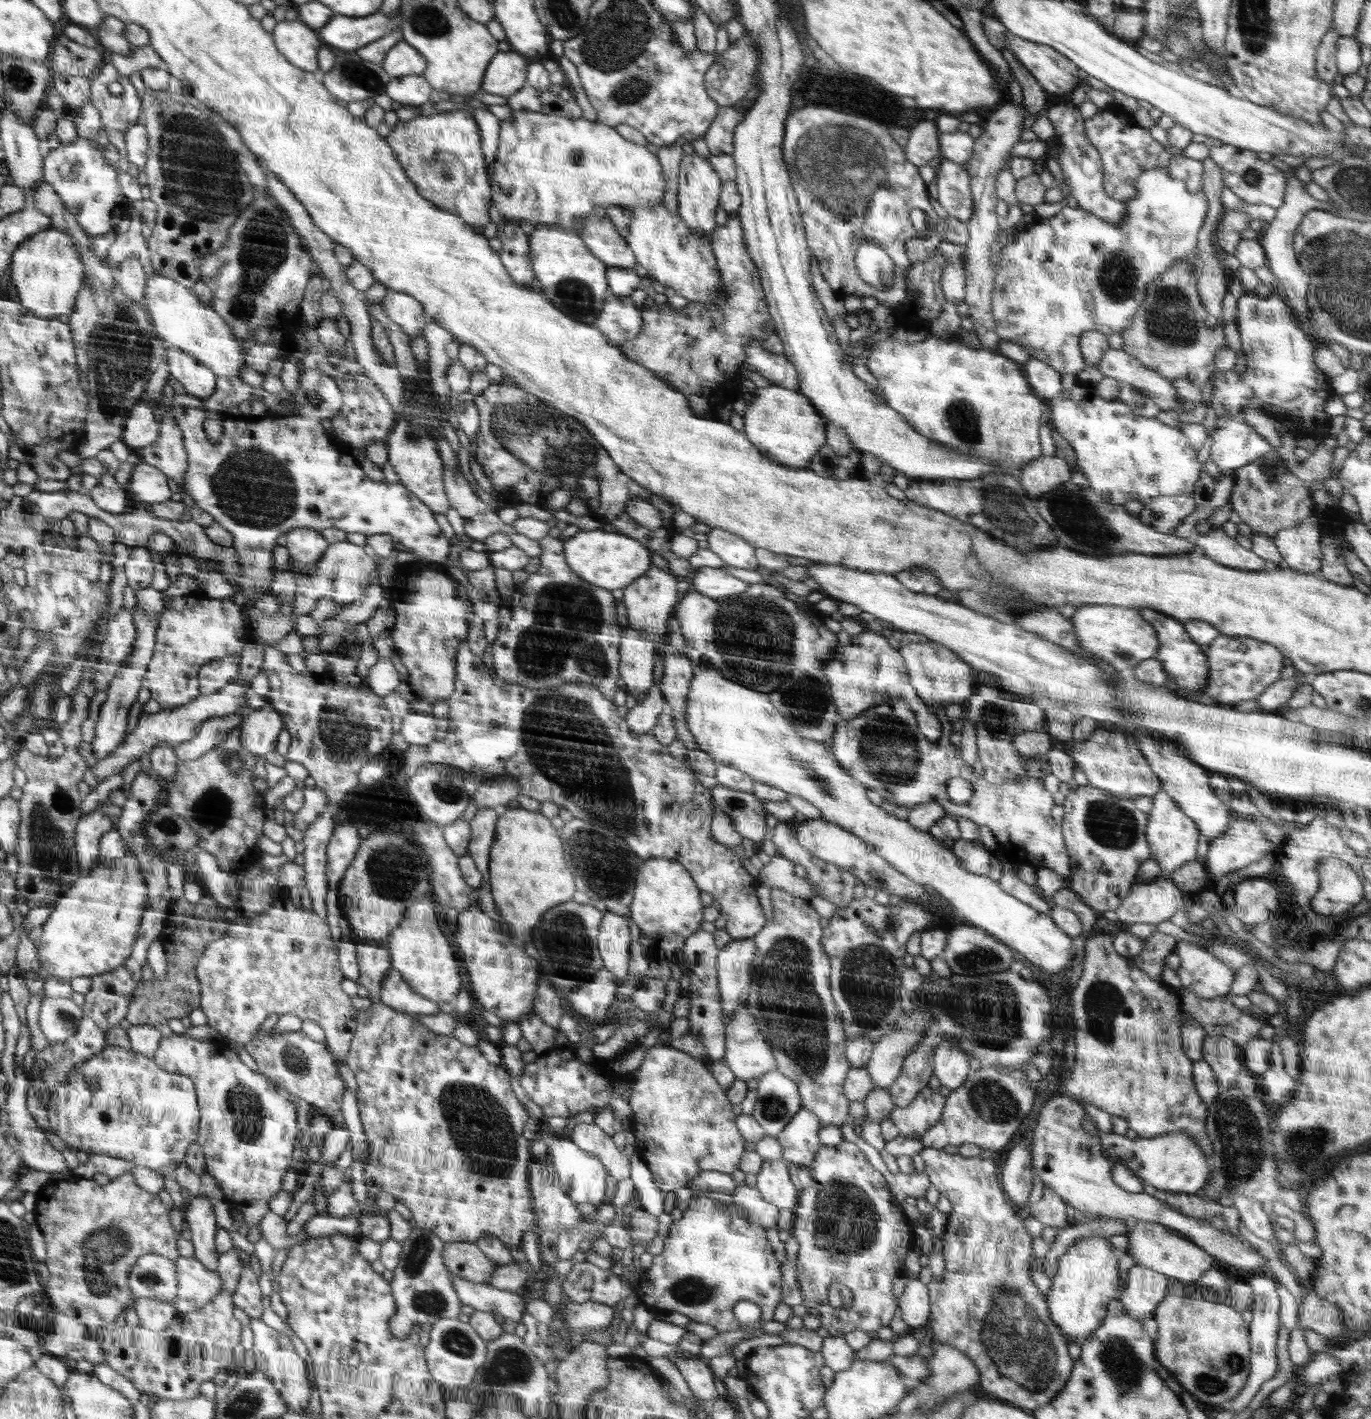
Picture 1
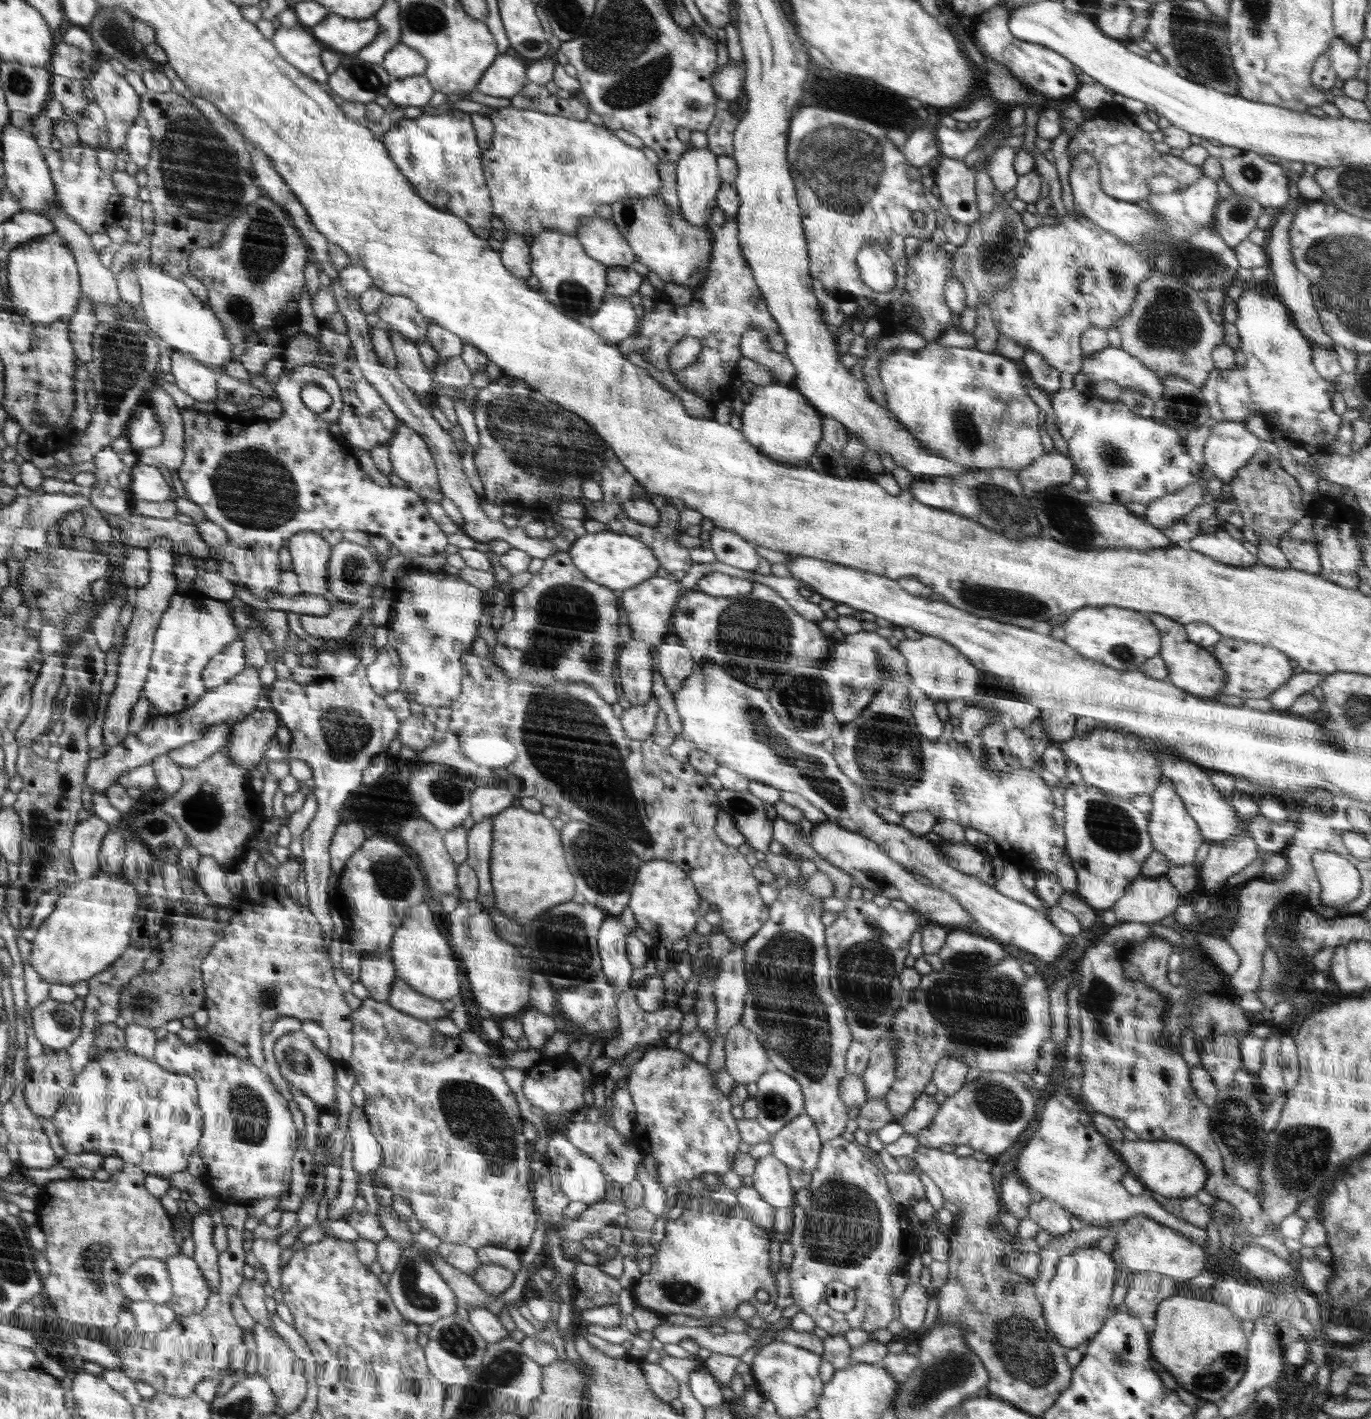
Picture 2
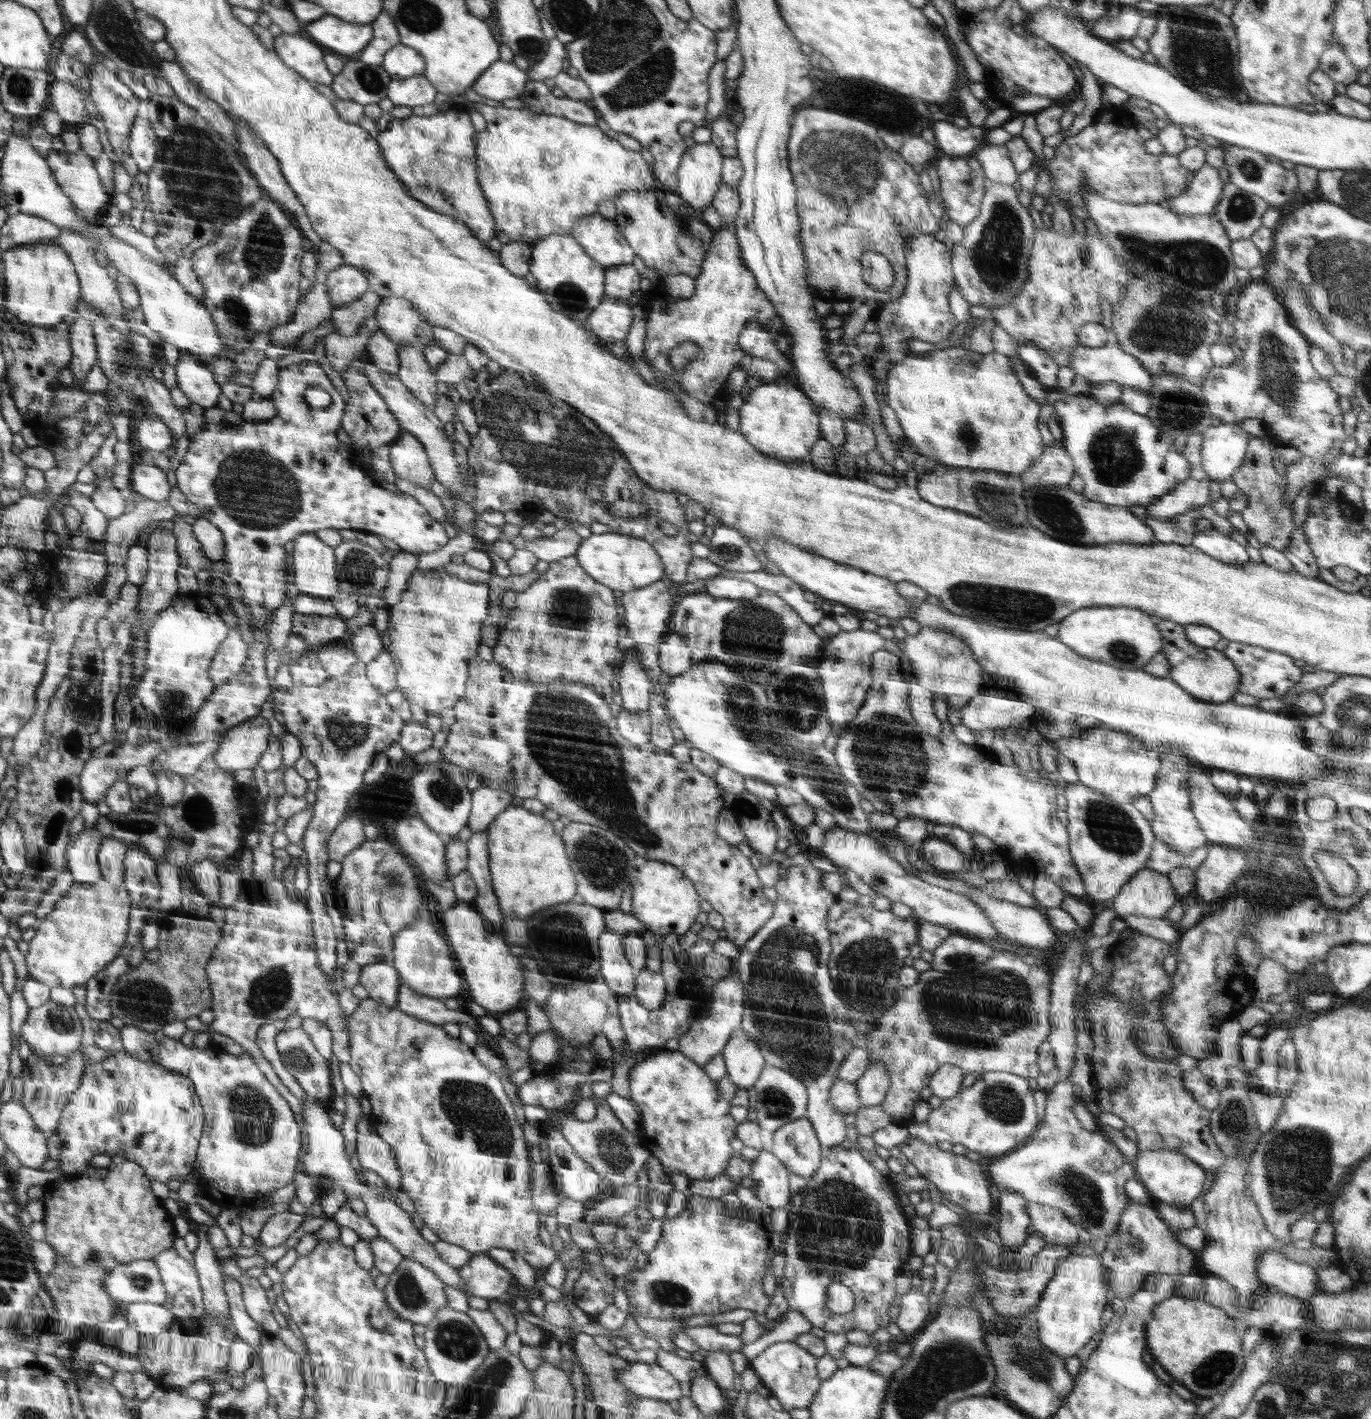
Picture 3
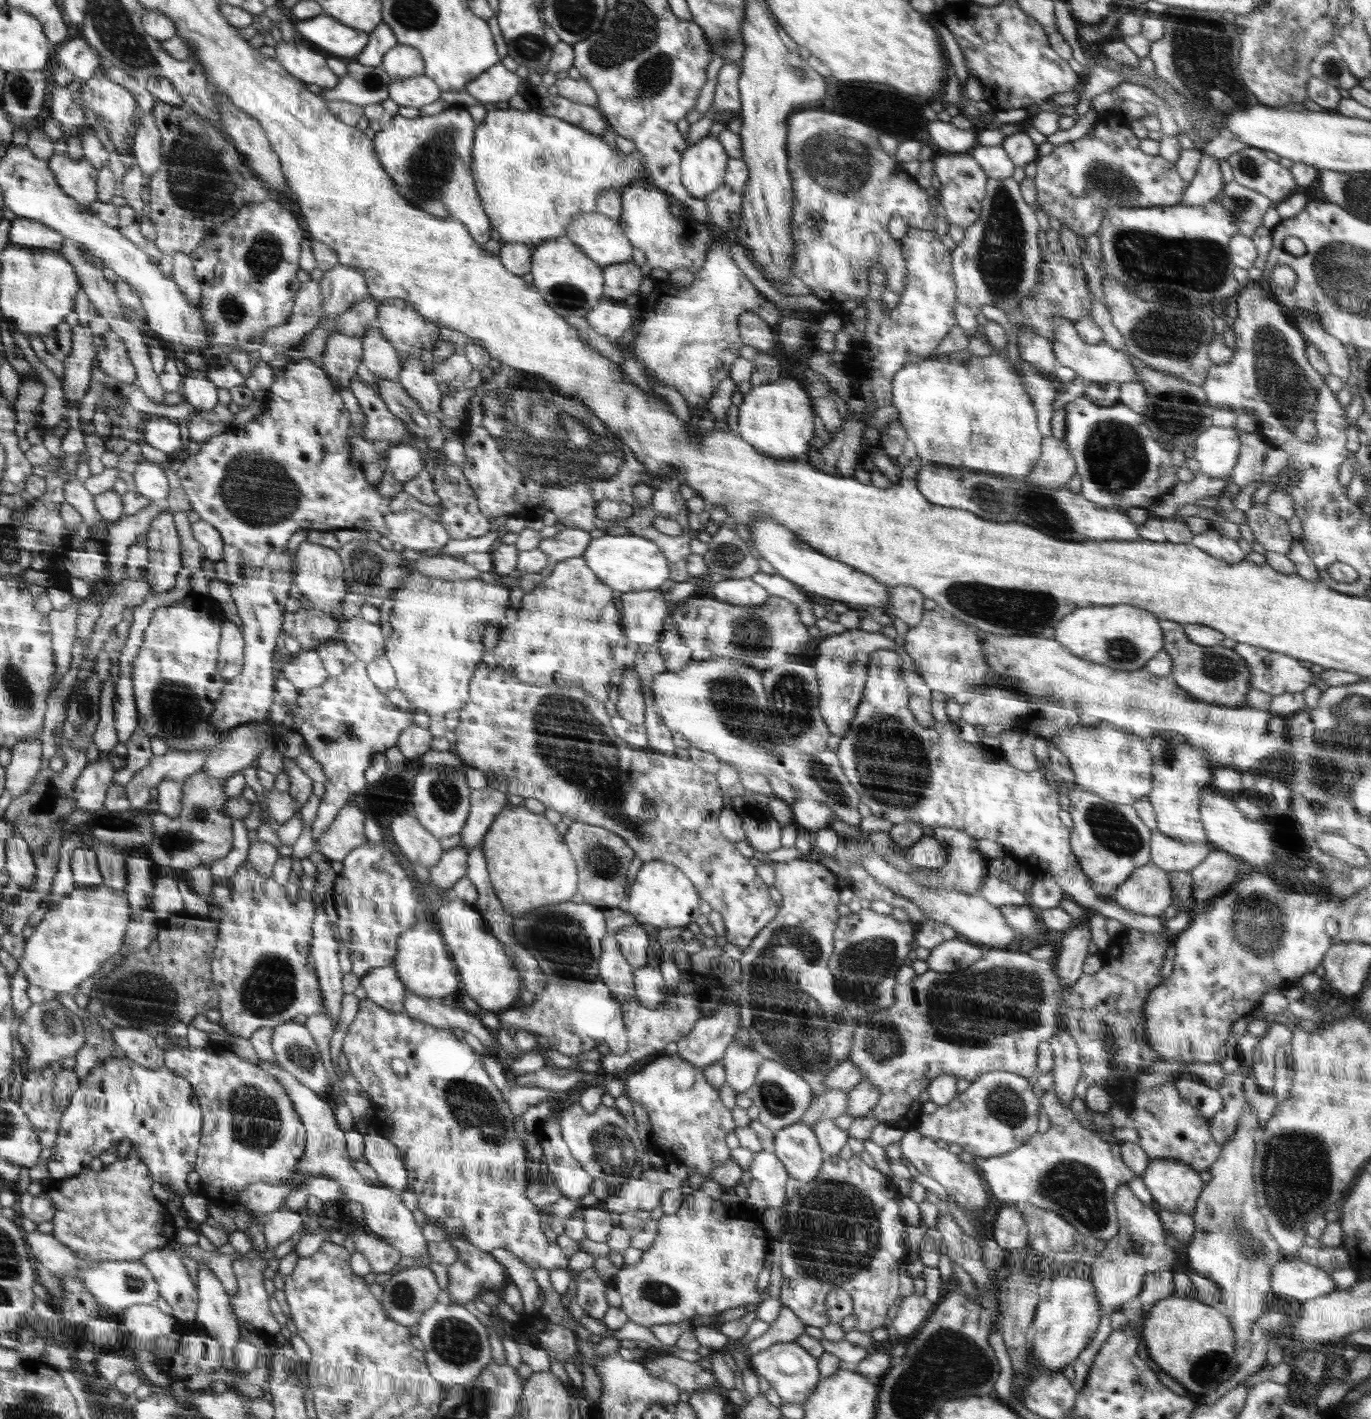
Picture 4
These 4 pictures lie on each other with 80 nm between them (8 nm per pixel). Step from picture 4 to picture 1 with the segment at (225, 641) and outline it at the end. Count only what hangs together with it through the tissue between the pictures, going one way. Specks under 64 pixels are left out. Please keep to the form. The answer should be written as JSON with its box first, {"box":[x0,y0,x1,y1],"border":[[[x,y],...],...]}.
{"box":[197,656,240,696],"border":[[[225,656],[215,658],[208,665],[202,666],[197,678],[200,683],[200,694],[208,696],[226,686],[238,676],[239,664],[240,656]]]}

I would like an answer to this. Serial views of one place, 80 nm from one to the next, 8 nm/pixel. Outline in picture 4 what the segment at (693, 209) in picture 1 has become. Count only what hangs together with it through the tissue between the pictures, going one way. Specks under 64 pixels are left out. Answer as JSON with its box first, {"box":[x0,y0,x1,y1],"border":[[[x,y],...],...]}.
{"box":[681,135,728,199],"border":[[[707,135],[682,153],[681,181],[688,194],[703,199],[724,184],[728,155],[717,139]]]}

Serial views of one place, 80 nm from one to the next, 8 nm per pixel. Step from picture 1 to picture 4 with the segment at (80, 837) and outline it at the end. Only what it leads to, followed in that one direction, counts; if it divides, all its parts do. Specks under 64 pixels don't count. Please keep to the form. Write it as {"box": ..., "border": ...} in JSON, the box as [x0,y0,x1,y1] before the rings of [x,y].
{"box":[70,844,104,887],"border":[[[83,844],[74,849],[70,856],[72,876],[76,887],[91,887],[102,884],[104,876],[98,872],[100,864],[96,864],[96,854],[94,854],[92,847]]]}

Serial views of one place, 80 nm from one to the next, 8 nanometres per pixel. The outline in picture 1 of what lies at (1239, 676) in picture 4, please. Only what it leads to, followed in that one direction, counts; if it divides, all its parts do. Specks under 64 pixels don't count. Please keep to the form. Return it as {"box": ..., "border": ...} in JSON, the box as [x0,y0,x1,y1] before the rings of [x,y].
{"box":[1138,607,1209,691],"border":[[[1142,607],[1138,609],[1142,618],[1145,618],[1156,629],[1159,647],[1155,657],[1163,664],[1168,683],[1177,688],[1203,691],[1209,675],[1208,659],[1200,645],[1190,638],[1183,623],[1151,608]]]}

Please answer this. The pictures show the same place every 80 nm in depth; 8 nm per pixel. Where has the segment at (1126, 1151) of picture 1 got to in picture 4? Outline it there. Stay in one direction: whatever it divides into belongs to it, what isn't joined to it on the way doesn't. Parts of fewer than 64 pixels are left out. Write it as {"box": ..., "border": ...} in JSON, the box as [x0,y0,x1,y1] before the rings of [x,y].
{"box":[1141,1158,1204,1217],"border":[[[1155,1158],[1148,1161],[1141,1179],[1148,1187],[1150,1194],[1153,1195],[1156,1208],[1176,1214],[1186,1214],[1186,1216],[1190,1217],[1194,1216],[1197,1198],[1204,1186],[1197,1170],[1182,1161],[1171,1158]]]}

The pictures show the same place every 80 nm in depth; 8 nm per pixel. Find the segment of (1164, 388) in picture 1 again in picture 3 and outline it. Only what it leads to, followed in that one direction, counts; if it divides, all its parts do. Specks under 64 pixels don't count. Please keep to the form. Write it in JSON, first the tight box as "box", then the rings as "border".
{"box":[1068,340,1152,392],"border":[[[1109,340],[1104,346],[1098,348],[1077,344],[1071,352],[1071,361],[1068,367],[1075,374],[1084,376],[1091,383],[1116,382],[1123,388],[1135,387],[1146,392],[1150,392],[1150,389],[1152,389],[1151,373],[1142,366],[1142,363],[1136,357],[1122,350],[1122,347],[1116,341]]]}

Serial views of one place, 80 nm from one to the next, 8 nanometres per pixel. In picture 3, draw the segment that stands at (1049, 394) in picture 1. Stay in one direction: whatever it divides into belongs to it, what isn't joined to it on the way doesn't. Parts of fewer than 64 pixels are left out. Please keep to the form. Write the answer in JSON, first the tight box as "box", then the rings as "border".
{"box":[1017,342,1059,391],"border":[[[1020,342],[1017,356],[1028,367],[1029,372],[1048,391],[1057,388],[1059,366],[1050,355],[1033,342]]]}

